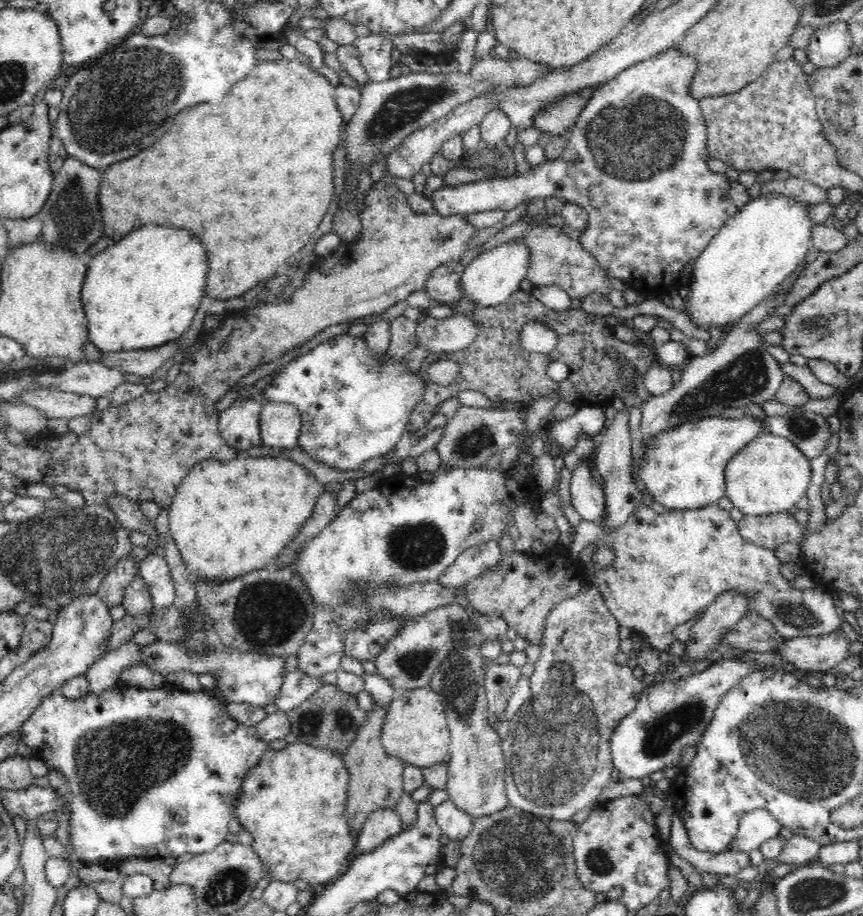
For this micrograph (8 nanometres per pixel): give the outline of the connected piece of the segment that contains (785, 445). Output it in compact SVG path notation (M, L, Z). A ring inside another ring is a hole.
M770 432L748 442L730 458L725 470L725 496L743 514L758 516L789 511L807 496L811 460L787 438Z

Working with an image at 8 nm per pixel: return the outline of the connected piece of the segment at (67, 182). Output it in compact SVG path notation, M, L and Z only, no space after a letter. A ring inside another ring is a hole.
M71 155L63 161L63 166L54 177L48 200L42 210L34 215L36 220L40 220L42 230L28 230L28 220L2 219L7 231L9 249L31 243L46 243L86 258L88 250L102 236L102 214L98 206L98 194L103 171L92 168Z

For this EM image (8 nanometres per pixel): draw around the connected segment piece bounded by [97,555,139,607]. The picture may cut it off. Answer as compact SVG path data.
M131 555L121 558L121 561L110 569L98 587L97 595L109 607L121 604L126 587L136 578L139 564Z

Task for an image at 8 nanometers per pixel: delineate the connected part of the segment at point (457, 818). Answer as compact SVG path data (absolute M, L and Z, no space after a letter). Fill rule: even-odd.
M450 799L435 806L434 818L439 824L444 839L450 842L466 838L473 830L473 818Z

